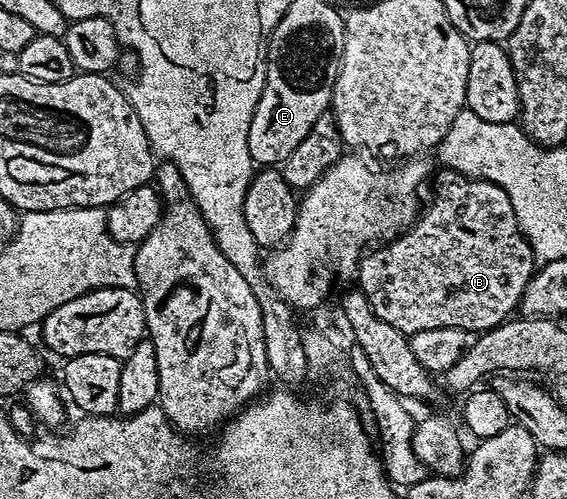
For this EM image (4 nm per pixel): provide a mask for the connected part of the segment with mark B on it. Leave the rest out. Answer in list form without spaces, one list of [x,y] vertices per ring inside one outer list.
[[[440,171],[440,174],[436,177],[436,198],[429,205],[427,202],[426,208],[417,216],[414,224],[405,229],[400,236],[392,238],[391,241],[381,244],[379,247],[369,249],[361,257],[358,266],[358,288],[361,293],[366,295],[374,315],[378,315],[378,319],[382,319],[382,323],[390,323],[390,327],[398,327],[398,331],[402,331],[406,335],[429,331],[438,327],[487,331],[509,320],[519,310],[522,295],[537,268],[538,262],[535,255],[532,254],[530,243],[525,239],[523,231],[518,227],[518,219],[514,215],[514,207],[510,203],[510,195],[506,195],[506,191],[502,191],[500,185],[495,185],[489,181],[481,181],[479,177],[468,177],[464,173]]]

